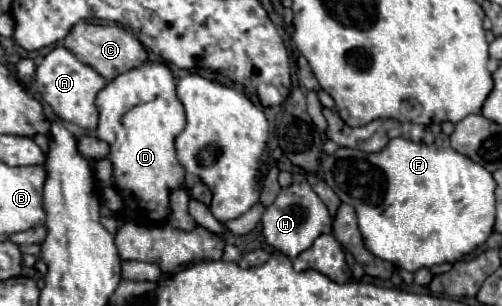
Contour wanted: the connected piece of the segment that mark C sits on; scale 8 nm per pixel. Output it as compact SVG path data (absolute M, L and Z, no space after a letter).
M80 21L64 37L64 47L70 49L82 63L94 67L106 81L112 81L120 73L130 71L148 59L140 41L122 25L94 25L94 23Z

